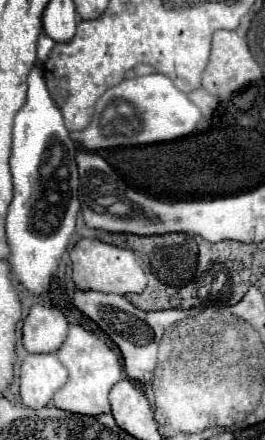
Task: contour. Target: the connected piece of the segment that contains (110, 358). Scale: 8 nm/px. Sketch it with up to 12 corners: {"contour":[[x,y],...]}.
{"contour":[[71,326],[57,358],[69,380],[55,392],[61,410],[111,412],[109,390],[123,380],[119,356]]}

